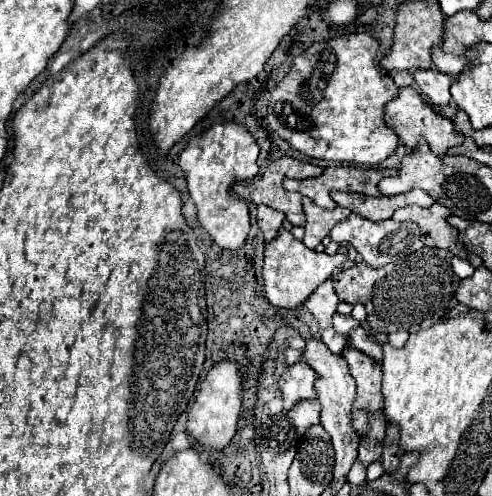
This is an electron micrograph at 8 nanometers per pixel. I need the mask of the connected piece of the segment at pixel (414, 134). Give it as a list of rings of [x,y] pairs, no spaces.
[[[402,87],[402,89],[398,91],[398,97],[386,105],[386,123],[388,123],[390,129],[394,129],[394,133],[398,135],[398,139],[400,139],[410,151],[416,151],[418,141],[424,139],[424,141],[430,145],[430,149],[432,149],[432,153],[434,153],[436,157],[444,157],[450,147],[462,145],[462,141],[464,141],[464,137],[454,131],[452,121],[440,117],[432,107],[428,107],[428,105],[422,101],[422,97],[420,97],[412,87]]]

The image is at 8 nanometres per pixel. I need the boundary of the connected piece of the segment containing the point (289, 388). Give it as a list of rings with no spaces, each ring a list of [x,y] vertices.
[[[298,361],[286,369],[284,375],[280,375],[280,393],[284,399],[284,409],[292,409],[296,403],[304,399],[314,399],[314,383],[318,381],[318,375],[314,375],[314,369],[308,367],[308,363]]]

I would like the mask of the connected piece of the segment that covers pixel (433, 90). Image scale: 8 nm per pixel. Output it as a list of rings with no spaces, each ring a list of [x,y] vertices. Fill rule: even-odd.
[[[418,69],[416,71],[416,83],[428,95],[432,105],[438,105],[438,107],[450,105],[452,101],[450,87],[454,85],[454,81],[456,79],[452,75],[440,73],[438,69]]]

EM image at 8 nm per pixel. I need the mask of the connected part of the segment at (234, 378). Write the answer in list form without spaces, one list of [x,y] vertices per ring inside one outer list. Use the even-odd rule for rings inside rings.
[[[230,359],[216,363],[206,373],[202,383],[198,385],[196,399],[194,399],[192,409],[188,413],[186,431],[190,435],[194,435],[202,445],[208,445],[208,447],[222,449],[224,445],[228,445],[236,433],[236,423],[240,417],[240,409],[242,409],[240,393],[242,393],[242,373],[240,373],[238,365]]]

